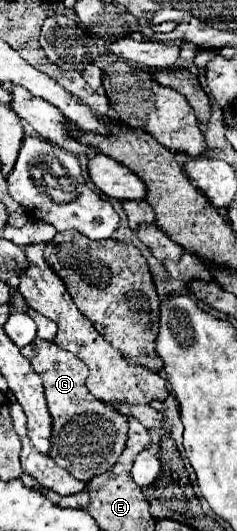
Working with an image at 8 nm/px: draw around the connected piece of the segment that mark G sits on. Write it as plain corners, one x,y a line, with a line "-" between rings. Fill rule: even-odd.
42,338
34,340
34,356
30,358
30,364
42,378
46,406
52,414
50,458
82,482
114,466
128,440
128,422
112,406
90,396
86,390
86,364
74,354
62,350
56,342
46,342

